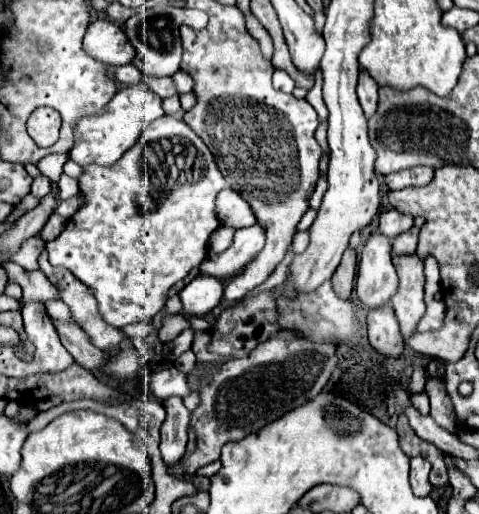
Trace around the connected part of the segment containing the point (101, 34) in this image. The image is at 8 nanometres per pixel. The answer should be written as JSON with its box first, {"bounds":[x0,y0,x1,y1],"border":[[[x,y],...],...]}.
{"bounds":[84,20,136,66],"border":[[[94,20],[84,36],[84,50],[104,64],[122,66],[136,56],[124,30],[110,20]]]}

